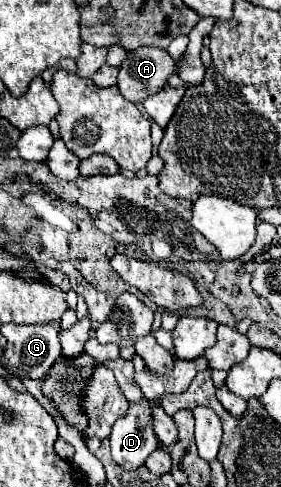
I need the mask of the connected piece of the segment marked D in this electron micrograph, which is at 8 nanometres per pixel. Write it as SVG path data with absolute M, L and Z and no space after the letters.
M147 399L133 403L127 415L113 423L109 435L111 455L125 471L141 467L157 449L159 439L153 435L153 427L149 427L149 407L151 403Z

